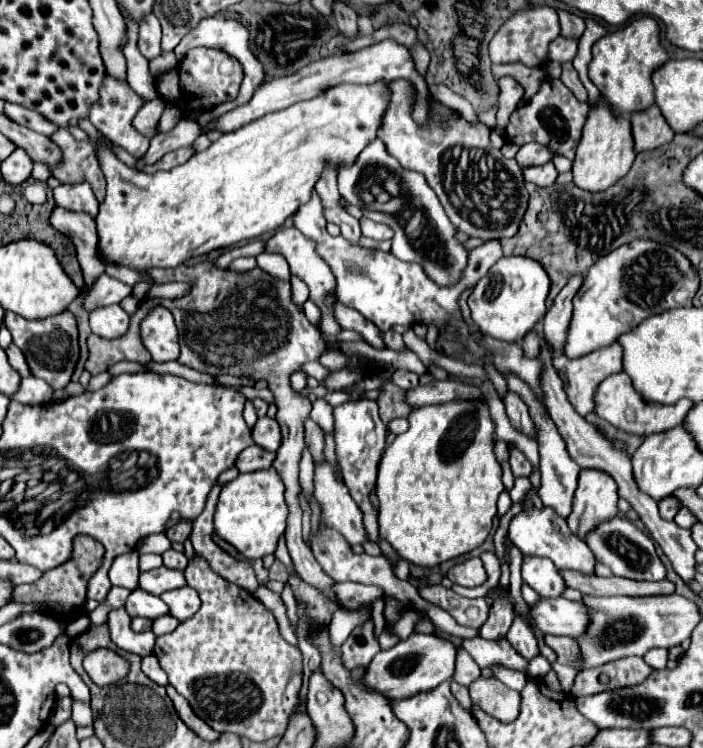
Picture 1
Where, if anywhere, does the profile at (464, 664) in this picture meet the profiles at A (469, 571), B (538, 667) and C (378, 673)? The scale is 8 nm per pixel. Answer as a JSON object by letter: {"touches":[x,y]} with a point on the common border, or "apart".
{"A":"apart","B":"apart","C":{"touches":[454,663]}}

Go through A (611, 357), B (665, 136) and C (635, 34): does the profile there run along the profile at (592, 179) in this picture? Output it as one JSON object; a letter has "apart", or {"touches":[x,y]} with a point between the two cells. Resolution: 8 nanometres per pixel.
{"A":"apart","B":{"touches":[632,133]},"C":{"touches":[611,107]}}

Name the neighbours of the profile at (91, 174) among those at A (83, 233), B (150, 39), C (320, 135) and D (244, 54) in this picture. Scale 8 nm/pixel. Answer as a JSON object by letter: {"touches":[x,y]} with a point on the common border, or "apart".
{"A":"apart","B":"apart","C":{"touches":[102,173]},"D":"apart"}

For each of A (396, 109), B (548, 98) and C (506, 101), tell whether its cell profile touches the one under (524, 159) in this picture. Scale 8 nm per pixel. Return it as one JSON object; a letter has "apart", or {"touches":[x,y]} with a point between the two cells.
{"A":{"touches":[517,162]},"B":{"touches":[540,144]},"C":"apart"}

